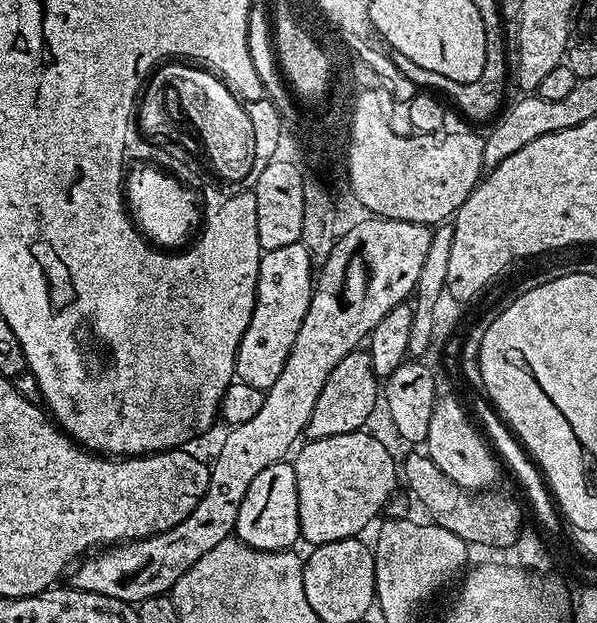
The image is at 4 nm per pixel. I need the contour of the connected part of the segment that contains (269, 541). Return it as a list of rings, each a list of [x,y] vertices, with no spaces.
[[[290,460],[273,462],[249,483],[249,491],[241,499],[241,511],[237,511],[234,536],[249,547],[270,553],[290,550],[294,546],[291,544],[300,540],[297,475]]]

